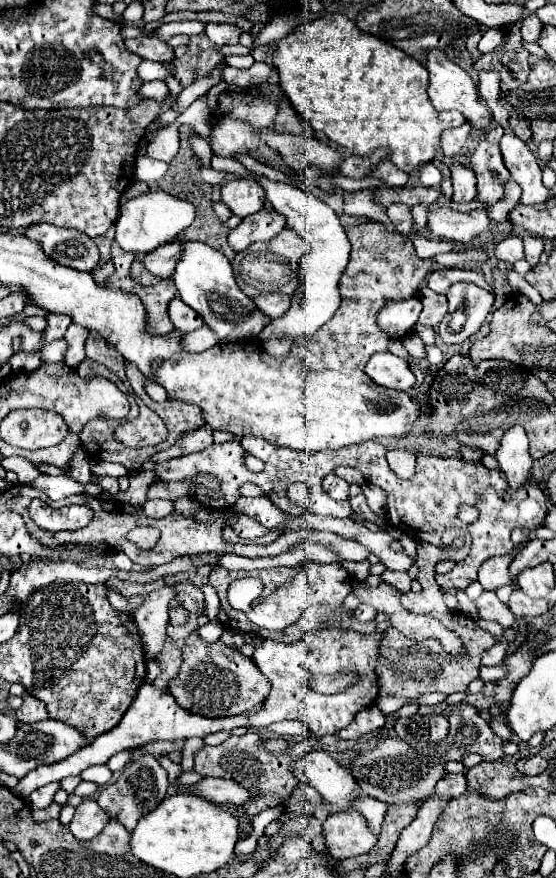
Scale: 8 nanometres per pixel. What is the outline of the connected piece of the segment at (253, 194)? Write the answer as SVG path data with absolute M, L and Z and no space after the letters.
M231 179L221 189L221 201L237 217L247 217L263 209L265 191L253 179Z

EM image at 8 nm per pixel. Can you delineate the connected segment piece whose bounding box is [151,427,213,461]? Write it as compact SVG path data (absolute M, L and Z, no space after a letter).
M199 427L195 431L181 433L181 437L175 441L173 447L155 453L151 459L153 461L165 461L165 459L173 459L173 457L183 457L183 455L189 455L189 453L195 453L195 451L203 451L211 443L213 443L211 431L205 429L205 427Z

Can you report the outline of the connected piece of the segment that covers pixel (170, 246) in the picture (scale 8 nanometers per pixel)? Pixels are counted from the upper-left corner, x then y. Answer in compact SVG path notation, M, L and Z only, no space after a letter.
M171 241L171 243L165 243L165 245L157 247L155 251L147 253L145 259L143 259L143 265L153 275L159 275L159 277L167 279L175 273L175 265L179 263L181 255L183 255L183 243L181 241Z

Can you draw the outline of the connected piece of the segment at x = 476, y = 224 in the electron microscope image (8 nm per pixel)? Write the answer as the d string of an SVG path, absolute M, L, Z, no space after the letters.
M443 205L443 207L437 207L435 211L431 209L427 211L427 231L439 239L467 243L473 237L487 231L489 227L491 227L491 221L485 209L461 213Z

